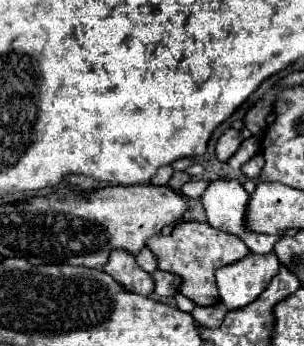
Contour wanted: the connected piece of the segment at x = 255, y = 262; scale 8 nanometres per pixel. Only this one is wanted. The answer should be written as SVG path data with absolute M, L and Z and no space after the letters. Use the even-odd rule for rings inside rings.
M251 252L243 260L217 270L219 298L229 310L243 308L257 300L277 272L279 260L273 252L265 256Z

